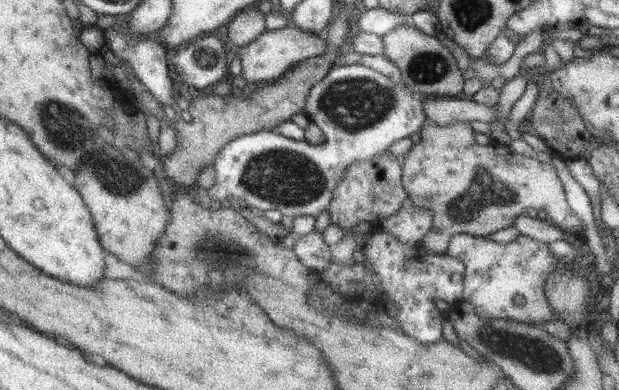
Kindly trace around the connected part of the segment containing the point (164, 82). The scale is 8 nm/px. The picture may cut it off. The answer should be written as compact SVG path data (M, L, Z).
M110 27L102 29L101 34L106 46L108 46L110 58L115 59L117 57L117 60L127 63L153 98L156 98L164 107L169 106L174 101L172 82L168 76L170 51L164 44L158 43L156 40L146 40L144 37L138 39L138 41L128 39L128 37L124 37L125 34L121 34L117 29L111 29Z

